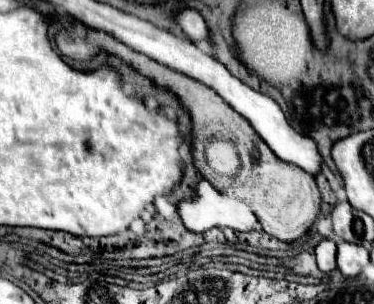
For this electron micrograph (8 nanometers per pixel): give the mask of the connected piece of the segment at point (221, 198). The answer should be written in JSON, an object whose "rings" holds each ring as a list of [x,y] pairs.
{"rings":[[[202,180],[192,200],[178,204],[184,226],[192,232],[204,232],[212,226],[234,228],[240,232],[252,232],[258,224],[250,206],[238,200],[234,194],[220,192],[208,180]]]}

